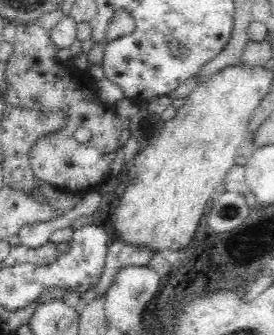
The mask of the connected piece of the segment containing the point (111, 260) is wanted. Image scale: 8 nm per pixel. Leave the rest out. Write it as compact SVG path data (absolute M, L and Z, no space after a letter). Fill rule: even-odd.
M124 240L114 241L108 246L105 268L97 283L96 294L106 295L113 277L119 269L128 266L145 266L154 254L154 250L150 250L148 247L132 246Z

